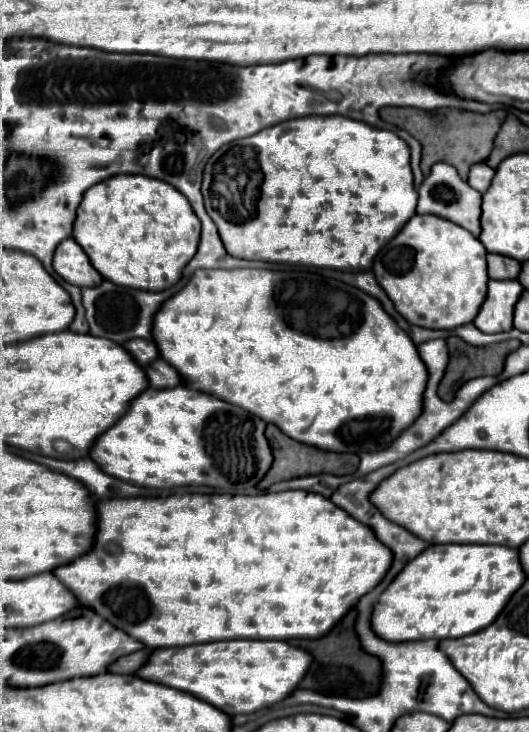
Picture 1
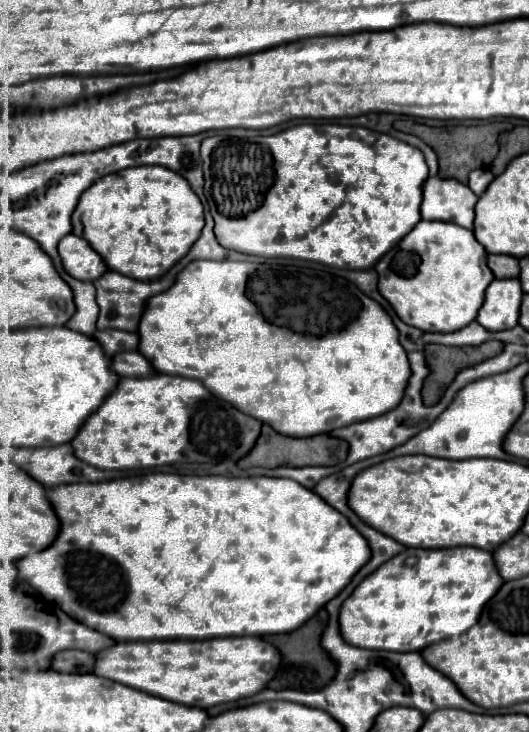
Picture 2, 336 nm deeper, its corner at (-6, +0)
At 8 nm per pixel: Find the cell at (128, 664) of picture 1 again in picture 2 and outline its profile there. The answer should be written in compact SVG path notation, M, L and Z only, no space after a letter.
M58 651L52 659L52 669L64 673L88 673L94 665L94 655L84 651Z

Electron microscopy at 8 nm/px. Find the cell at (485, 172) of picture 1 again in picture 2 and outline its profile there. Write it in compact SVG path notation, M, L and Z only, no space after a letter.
M474 169L470 173L470 181L468 181L468 187L476 193L476 195L482 195L484 189L492 183L494 175L488 171L488 169Z

